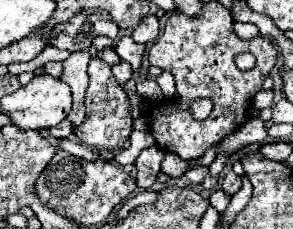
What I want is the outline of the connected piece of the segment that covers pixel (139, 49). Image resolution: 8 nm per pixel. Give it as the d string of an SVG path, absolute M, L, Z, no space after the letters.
M122 37L116 45L116 53L120 55L120 59L124 59L126 63L132 65L134 73L140 73L140 65L142 65L142 55L144 55L144 45L134 43L132 37Z

